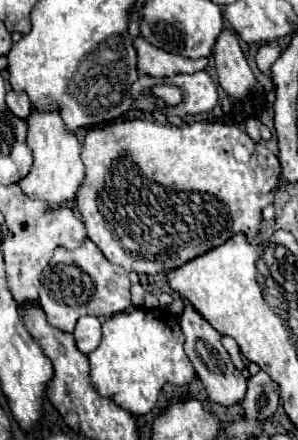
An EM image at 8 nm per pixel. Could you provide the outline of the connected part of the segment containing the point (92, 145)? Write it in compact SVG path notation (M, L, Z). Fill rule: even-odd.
M115 120L105 126L93 126L87 130L87 136L83 140L83 164L85 164L85 180L81 182L81 188L77 190L77 208L85 220L89 240L93 240L105 258L109 262L121 264L127 272L135 270L137 274L159 274L167 272L171 268L183 266L185 262L205 254L207 250L227 242L233 234L245 232L249 236L255 236L261 228L263 216L261 208L273 202L273 196L277 194L277 182L279 182L279 160L273 152L265 148L263 142L253 142L243 130L229 124L207 124L207 122L195 122L195 124L183 124L183 126L163 126L151 120Z

